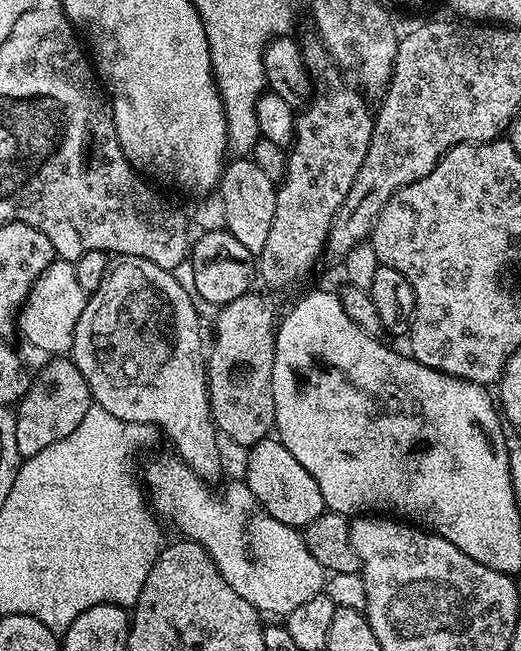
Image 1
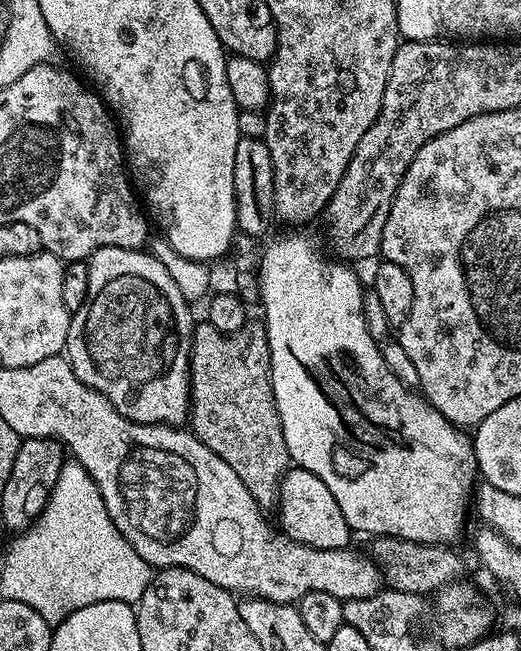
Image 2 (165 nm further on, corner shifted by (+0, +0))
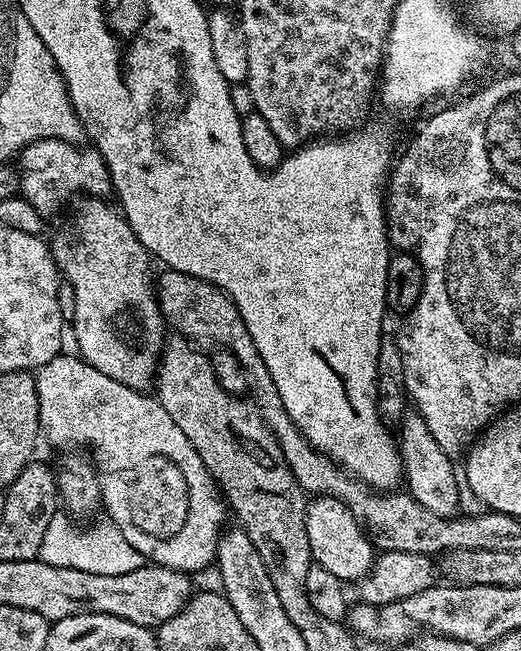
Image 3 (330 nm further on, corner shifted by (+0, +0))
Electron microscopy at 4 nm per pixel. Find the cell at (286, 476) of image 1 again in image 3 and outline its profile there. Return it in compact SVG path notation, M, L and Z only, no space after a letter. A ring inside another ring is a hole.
M318 496L307 505L306 538L310 542L314 563L330 570L334 578L345 582L359 582L372 568L374 545L354 518L352 511L338 498Z

